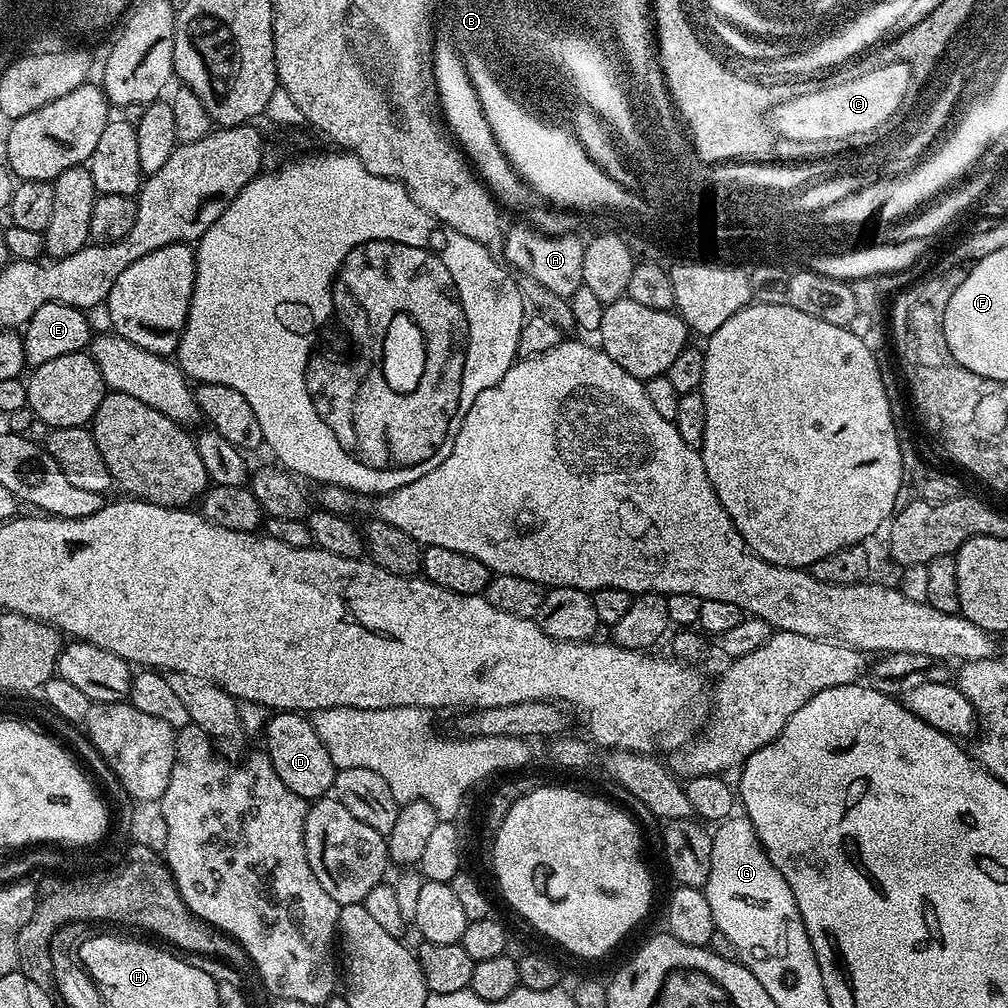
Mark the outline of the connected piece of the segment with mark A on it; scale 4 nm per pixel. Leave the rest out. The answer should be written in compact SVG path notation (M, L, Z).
M527 223L524 224L516 224L513 228L511 225L507 229L504 237L503 259L517 273L525 272L533 275L535 281L552 290L554 294L565 298L572 296L574 290L578 290L583 284L585 241L580 241L576 234L545 234Z

